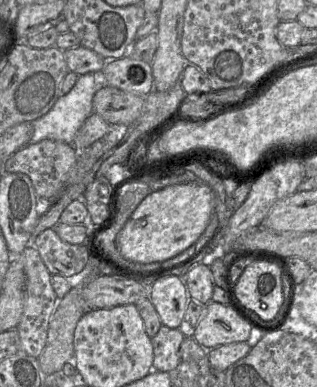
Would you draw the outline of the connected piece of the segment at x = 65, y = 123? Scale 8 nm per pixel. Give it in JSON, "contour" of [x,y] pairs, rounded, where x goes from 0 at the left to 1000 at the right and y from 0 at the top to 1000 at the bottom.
{"contour":[[[274,189],[246,194],[230,227],[205,245],[189,248],[167,276],[132,302],[98,315],[104,346],[95,370],[136,362],[174,362],[230,372],[233,354],[271,307],[293,292],[293,251],[325,222],[319,189]]]}

